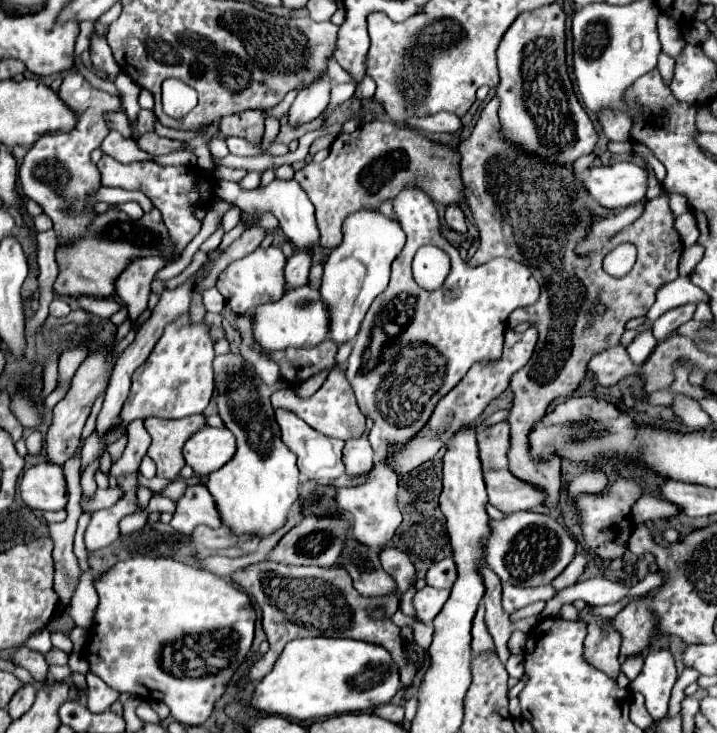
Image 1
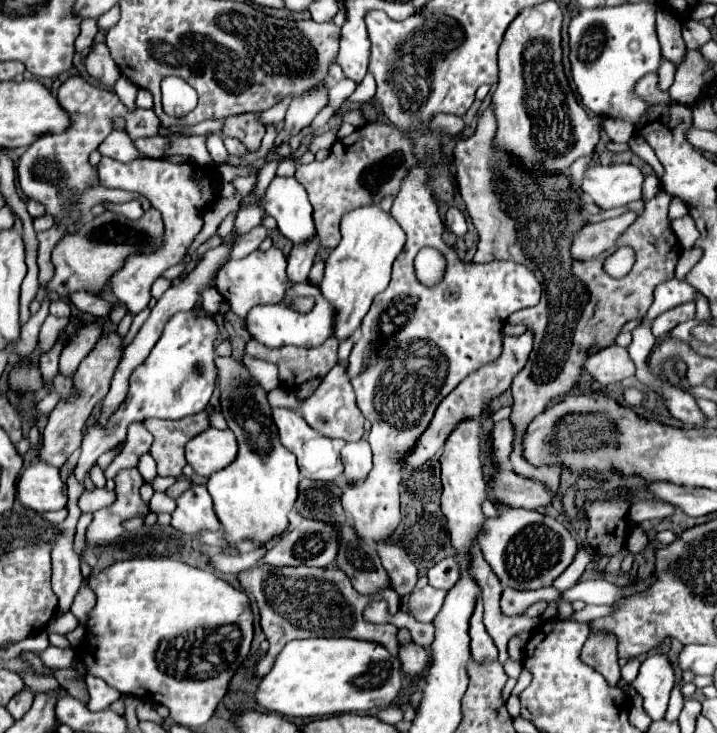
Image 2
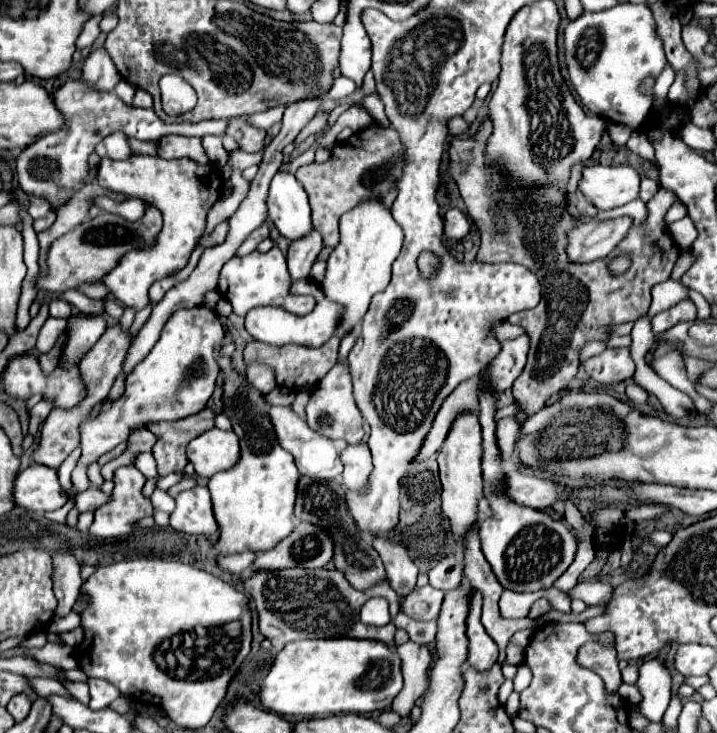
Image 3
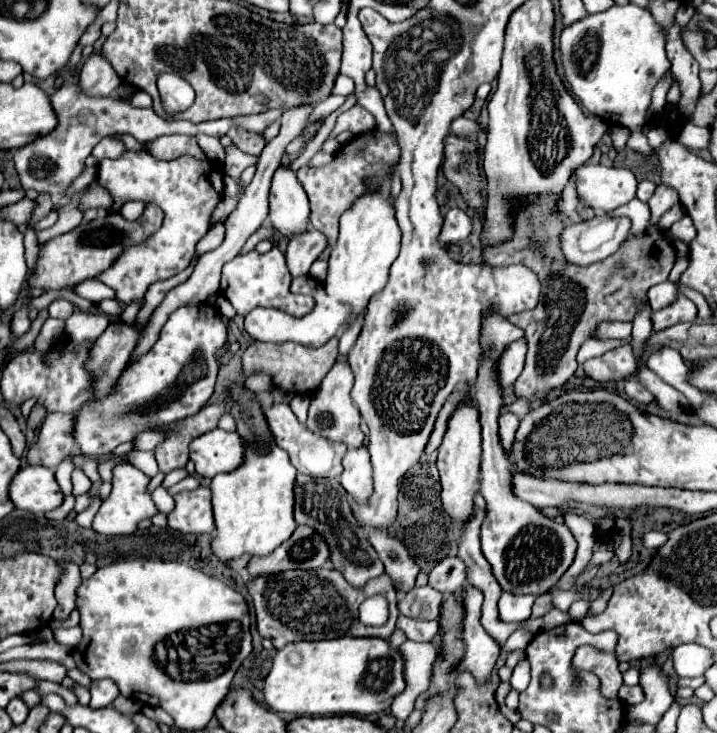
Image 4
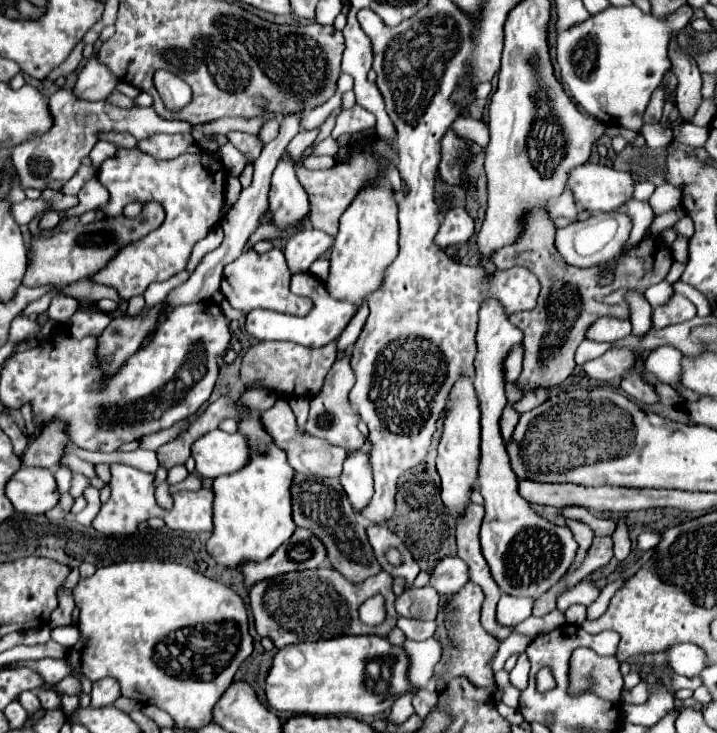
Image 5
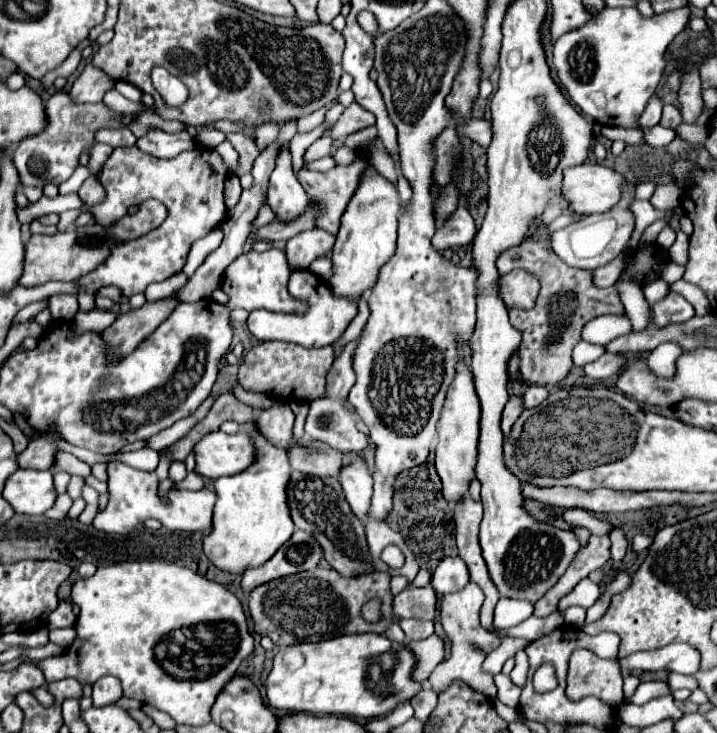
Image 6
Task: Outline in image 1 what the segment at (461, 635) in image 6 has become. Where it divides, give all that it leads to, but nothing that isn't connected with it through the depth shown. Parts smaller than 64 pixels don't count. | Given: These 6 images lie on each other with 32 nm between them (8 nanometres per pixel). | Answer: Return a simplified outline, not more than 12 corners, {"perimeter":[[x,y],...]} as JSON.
{"perimeter":[[480,606],[472,626],[472,652],[494,650]]}

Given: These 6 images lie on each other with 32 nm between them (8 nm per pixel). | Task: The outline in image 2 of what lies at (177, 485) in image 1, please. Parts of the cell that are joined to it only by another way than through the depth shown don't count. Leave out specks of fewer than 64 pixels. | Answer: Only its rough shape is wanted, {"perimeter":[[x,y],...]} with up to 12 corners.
{"perimeter":[[179,478],[166,491],[170,498],[178,498],[192,486],[189,479]]}

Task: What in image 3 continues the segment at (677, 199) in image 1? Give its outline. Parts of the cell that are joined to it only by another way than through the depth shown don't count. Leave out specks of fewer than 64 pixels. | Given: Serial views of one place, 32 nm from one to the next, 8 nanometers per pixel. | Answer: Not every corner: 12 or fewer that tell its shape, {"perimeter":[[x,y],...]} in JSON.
{"perimeter":[[680,200],[670,206],[666,224],[686,216],[686,206]]}

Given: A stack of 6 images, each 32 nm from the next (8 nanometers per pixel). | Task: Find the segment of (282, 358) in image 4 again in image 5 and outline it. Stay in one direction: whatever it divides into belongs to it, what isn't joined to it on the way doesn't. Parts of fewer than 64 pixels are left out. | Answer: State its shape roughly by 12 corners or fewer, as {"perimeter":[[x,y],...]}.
{"perimeter":[[258,342],[242,358],[242,382],[284,398],[320,392],[338,356],[322,348]]}

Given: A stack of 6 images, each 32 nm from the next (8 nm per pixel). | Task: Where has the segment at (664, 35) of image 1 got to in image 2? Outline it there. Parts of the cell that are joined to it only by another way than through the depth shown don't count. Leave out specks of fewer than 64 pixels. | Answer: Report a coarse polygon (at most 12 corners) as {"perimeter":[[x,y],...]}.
{"perimeter":[[658,6],[662,54],[678,64],[686,54],[680,20]]}

